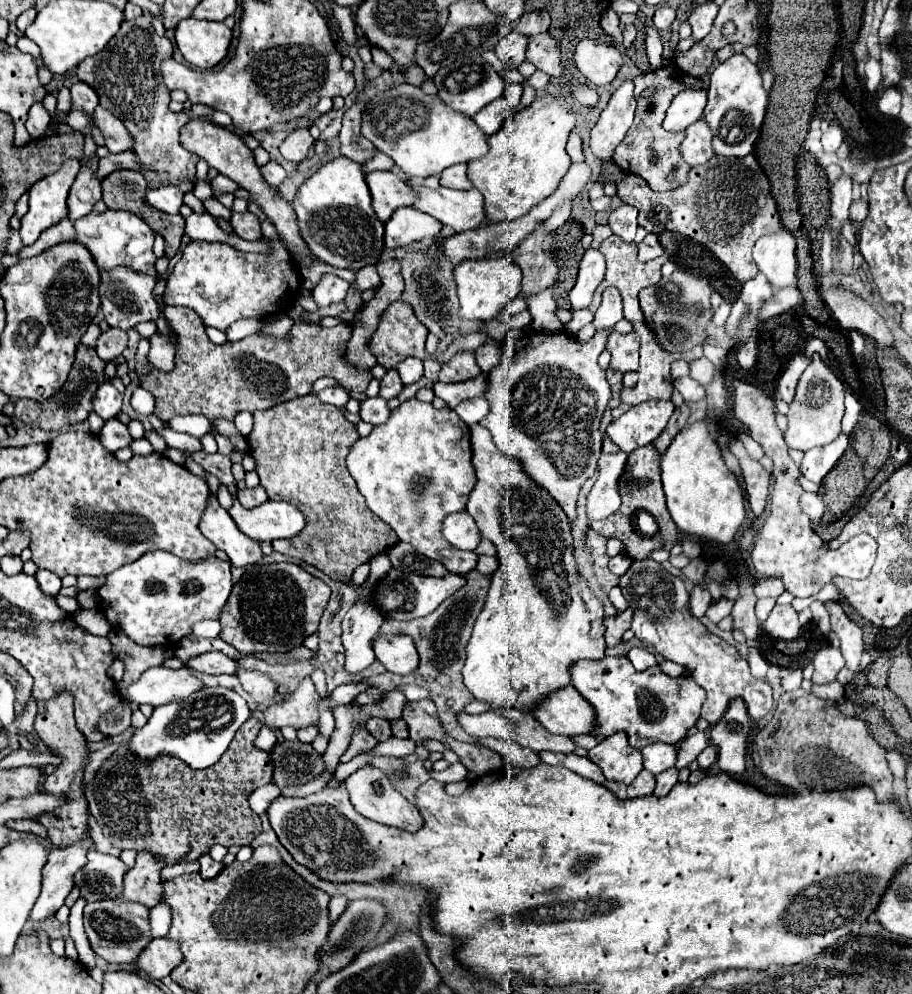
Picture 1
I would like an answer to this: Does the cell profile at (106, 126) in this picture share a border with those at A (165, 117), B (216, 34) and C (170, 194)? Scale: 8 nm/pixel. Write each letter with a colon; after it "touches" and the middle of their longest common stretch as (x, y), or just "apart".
A: touches (122, 123)
B: apart
C: apart

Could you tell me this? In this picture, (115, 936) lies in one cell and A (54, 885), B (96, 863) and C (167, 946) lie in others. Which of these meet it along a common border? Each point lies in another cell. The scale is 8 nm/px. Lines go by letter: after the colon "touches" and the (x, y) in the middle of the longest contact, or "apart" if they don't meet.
A: apart
B: touches (104, 899)
C: touches (143, 949)

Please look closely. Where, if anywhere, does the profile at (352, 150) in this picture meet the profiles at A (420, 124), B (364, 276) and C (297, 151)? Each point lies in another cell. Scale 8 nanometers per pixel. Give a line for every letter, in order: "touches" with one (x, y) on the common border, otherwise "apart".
A: touches (362, 134)
B: apart
C: apart

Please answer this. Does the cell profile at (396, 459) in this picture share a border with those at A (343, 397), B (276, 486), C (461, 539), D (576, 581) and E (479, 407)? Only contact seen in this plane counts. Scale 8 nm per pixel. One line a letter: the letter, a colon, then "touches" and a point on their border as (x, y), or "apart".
A: apart
B: touches (364, 497)
C: touches (446, 538)
D: touches (472, 465)
E: touches (460, 418)

